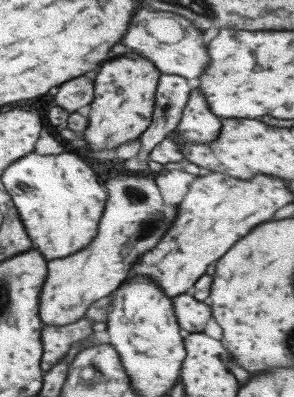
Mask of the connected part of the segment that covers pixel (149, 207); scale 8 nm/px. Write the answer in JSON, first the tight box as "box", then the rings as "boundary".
{"box":[38,171,176,326],"boundary":[[[126,171],[122,173],[124,173],[123,178],[105,180],[104,190],[107,193],[107,199],[94,240],[86,248],[72,255],[47,262],[46,279],[38,297],[38,316],[44,325],[64,326],[80,320],[94,300],[109,296],[117,286],[120,286],[139,256],[152,250],[176,220],[176,206],[165,205],[155,183],[155,174],[134,174]]]}

